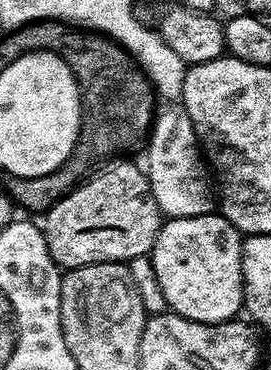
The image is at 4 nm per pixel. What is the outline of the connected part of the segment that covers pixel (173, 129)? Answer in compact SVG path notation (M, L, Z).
M171 105L166 109L168 111L160 110L154 116L149 142L146 144L145 174L151 183L153 197L160 212L173 219L210 215L217 207L217 199L213 194L213 179L209 174L199 139L189 121L189 113L179 105Z

